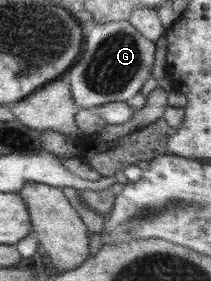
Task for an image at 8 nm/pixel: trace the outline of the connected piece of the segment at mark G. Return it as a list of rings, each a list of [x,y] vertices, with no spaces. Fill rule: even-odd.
[[[110,22],[96,24],[90,34],[85,36],[82,51],[73,66],[66,71],[66,78],[78,109],[95,111],[98,106],[109,102],[128,102],[132,97],[139,97],[141,87],[151,78],[154,65],[156,44],[144,38],[129,22]]]

